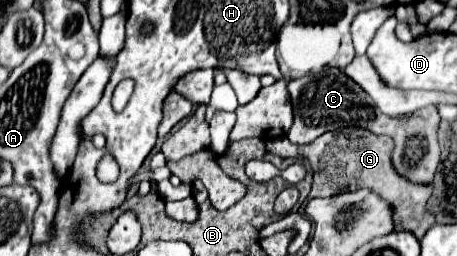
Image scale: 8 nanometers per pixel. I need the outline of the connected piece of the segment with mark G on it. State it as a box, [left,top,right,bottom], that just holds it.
[266,128,434,240]

